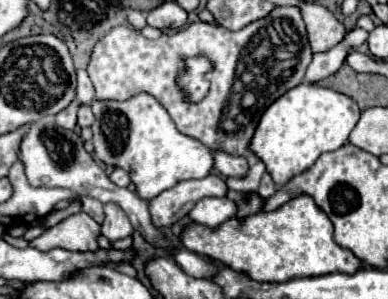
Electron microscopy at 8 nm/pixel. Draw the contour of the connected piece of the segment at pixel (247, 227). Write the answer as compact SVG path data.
M302 195L290 199L272 213L254 213L238 219L230 217L218 227L190 223L180 233L180 243L192 253L220 261L226 267L248 275L258 283L284 283L296 277L320 277L328 273L356 273L360 259L340 247L334 237L334 227L312 197Z

